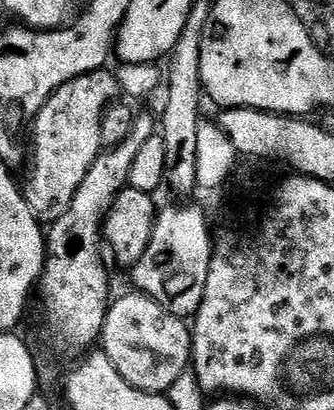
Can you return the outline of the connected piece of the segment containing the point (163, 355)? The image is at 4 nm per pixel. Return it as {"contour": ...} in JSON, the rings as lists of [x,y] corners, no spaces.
{"contour":[[[131,294],[111,300],[102,332],[102,350],[110,357],[114,369],[118,369],[118,373],[126,381],[130,381],[130,385],[143,391],[166,393],[170,385],[174,385],[174,381],[184,371],[189,370],[192,362],[192,333],[189,324],[181,316],[169,313],[165,307],[155,303],[148,295]]]}

